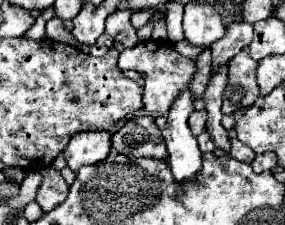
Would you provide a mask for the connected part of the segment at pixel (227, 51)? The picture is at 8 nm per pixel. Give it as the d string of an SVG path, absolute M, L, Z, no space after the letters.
M229 22L225 26L225 36L219 38L219 42L215 42L211 46L211 54L213 54L213 66L219 68L223 62L229 62L243 46L249 46L253 38L253 26L247 22Z

